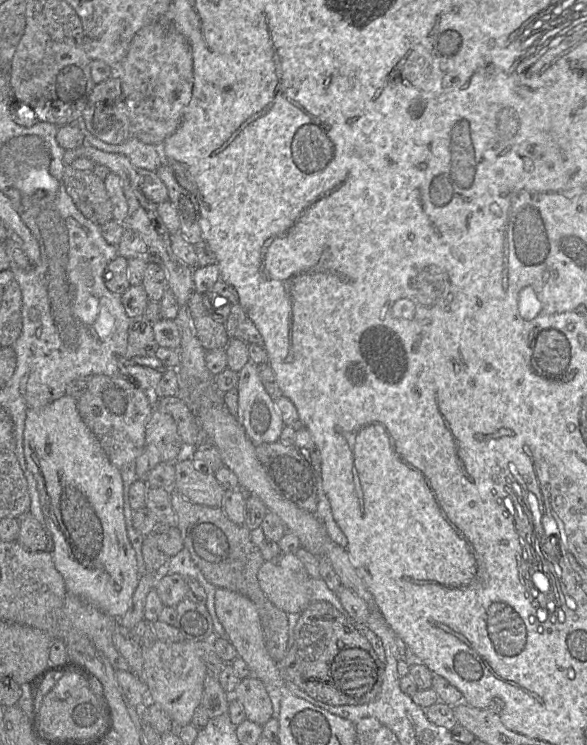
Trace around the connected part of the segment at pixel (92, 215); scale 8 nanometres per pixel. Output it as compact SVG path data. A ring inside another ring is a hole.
M65 166L63 182L66 192L85 218L99 226L113 219L112 203L104 180L92 171L80 171Z

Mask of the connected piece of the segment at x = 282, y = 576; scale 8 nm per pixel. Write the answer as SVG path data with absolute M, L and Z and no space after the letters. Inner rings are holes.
M281 553L264 561L258 571L258 582L271 603L286 613L301 613L311 602L311 577L296 554Z

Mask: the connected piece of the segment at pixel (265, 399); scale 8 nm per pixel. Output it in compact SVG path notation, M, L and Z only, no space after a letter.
M249 360L238 376L238 420L247 437L254 445L277 442L285 425L263 386L257 364Z

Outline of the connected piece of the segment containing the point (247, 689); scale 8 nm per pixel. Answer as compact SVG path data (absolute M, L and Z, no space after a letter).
M256 676L241 679L232 696L241 703L246 719L263 726L273 717L266 685Z

